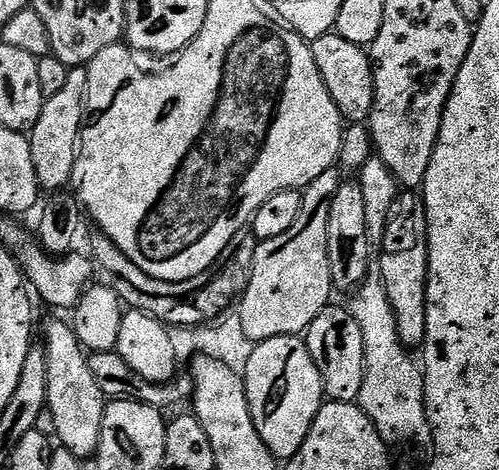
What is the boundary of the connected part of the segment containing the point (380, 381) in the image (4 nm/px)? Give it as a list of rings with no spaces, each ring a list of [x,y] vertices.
[[[372,261],[367,280],[352,300],[350,309],[354,320],[358,320],[358,328],[362,328],[364,349],[364,375],[358,405],[364,409],[366,416],[370,416],[382,440],[389,447],[396,448],[399,442],[412,442],[420,433],[425,433],[428,417],[423,404],[424,376],[421,367],[412,363],[410,350],[400,342],[394,308],[387,298],[379,261]]]

